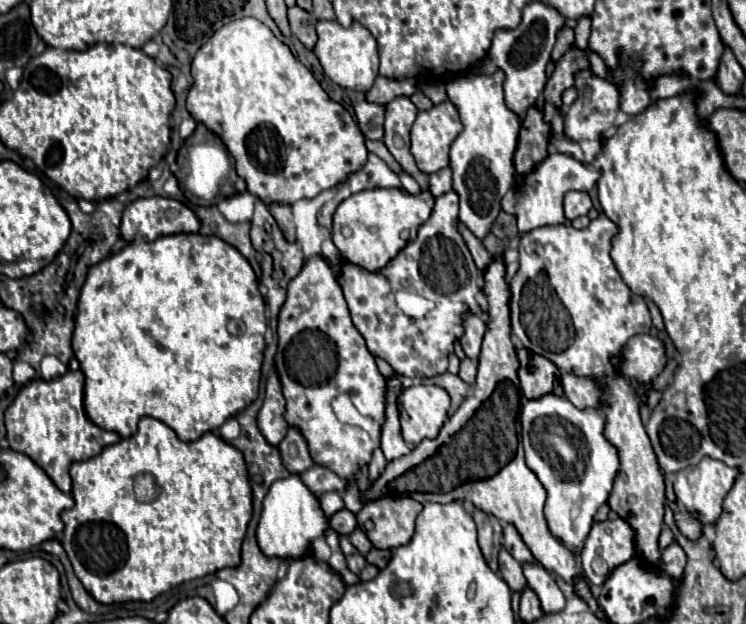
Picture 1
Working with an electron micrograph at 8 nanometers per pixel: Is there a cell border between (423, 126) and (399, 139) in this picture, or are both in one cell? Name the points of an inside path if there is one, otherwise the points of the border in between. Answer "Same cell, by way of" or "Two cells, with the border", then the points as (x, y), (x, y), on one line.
Two cells, with the border (418, 112), (411, 128), (410, 151), (417, 168), (428, 177)

